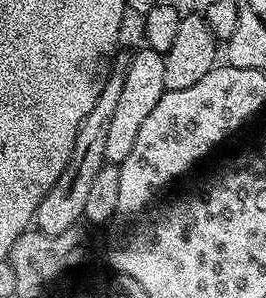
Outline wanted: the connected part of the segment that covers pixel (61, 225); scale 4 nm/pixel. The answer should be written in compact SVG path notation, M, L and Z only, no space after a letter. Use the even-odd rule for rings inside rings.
M120 50L115 53L112 66L102 86L102 94L98 94L90 114L86 114L86 118L82 118L82 126L78 126L78 134L74 138L74 150L70 150L70 158L66 162L66 167L62 169L62 174L58 174L58 182L54 182L54 186L46 190L42 202L38 202L34 221L35 231L62 234L66 230L76 228L84 220L90 185L93 184L98 170L102 170L106 163L104 158L106 133L110 131L110 121L114 119L114 110L118 106L118 97L122 94L122 85L126 82L126 70L130 70L131 61L131 51Z

